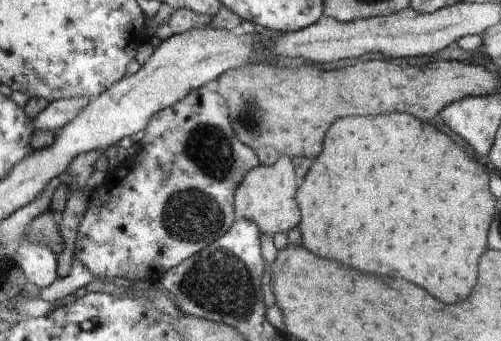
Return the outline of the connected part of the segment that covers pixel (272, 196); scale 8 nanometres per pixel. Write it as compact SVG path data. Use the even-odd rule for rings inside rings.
M283 156L278 162L266 166L259 165L248 171L246 178L236 191L236 206L238 217L254 220L264 230L266 236L273 238L280 232L288 232L300 222L300 210L294 200L296 196L296 176L290 158Z

